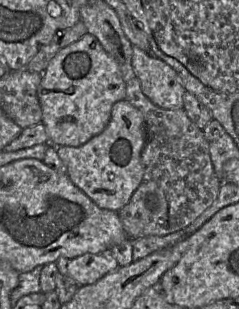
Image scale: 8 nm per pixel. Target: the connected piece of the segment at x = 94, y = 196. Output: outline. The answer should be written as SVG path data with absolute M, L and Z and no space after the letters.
M124 99L113 104L110 120L101 133L81 146L56 148L73 184L98 207L118 212L129 202L142 181L144 166L141 154L145 142L144 116L138 108Z

